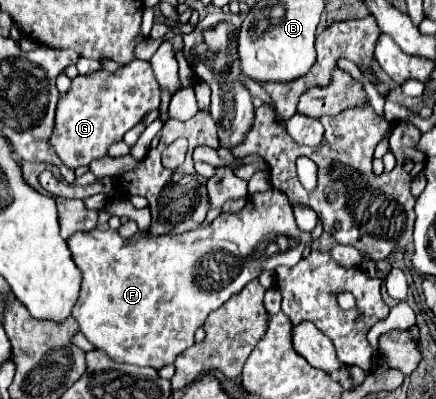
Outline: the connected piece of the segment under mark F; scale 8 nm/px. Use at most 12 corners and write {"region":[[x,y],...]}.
{"region":[[284,192],[178,236],[76,232],[72,316],[160,370],[312,234]]}

